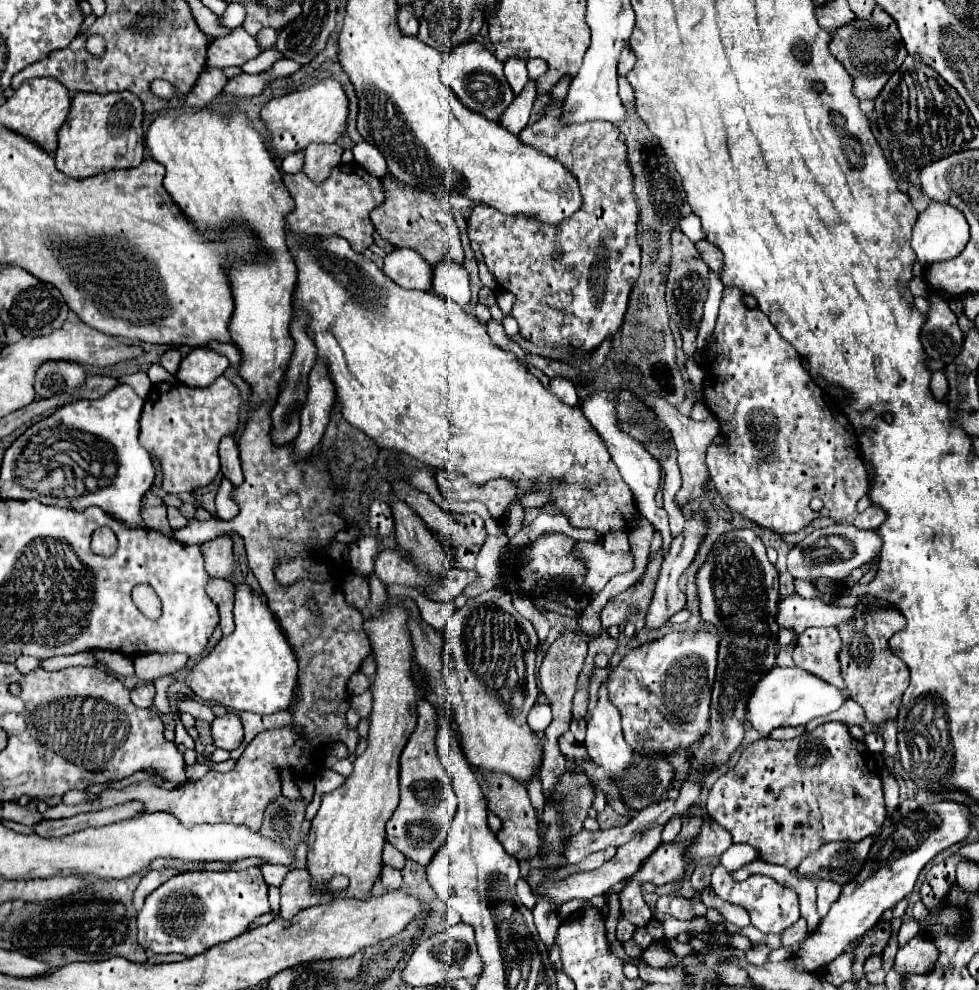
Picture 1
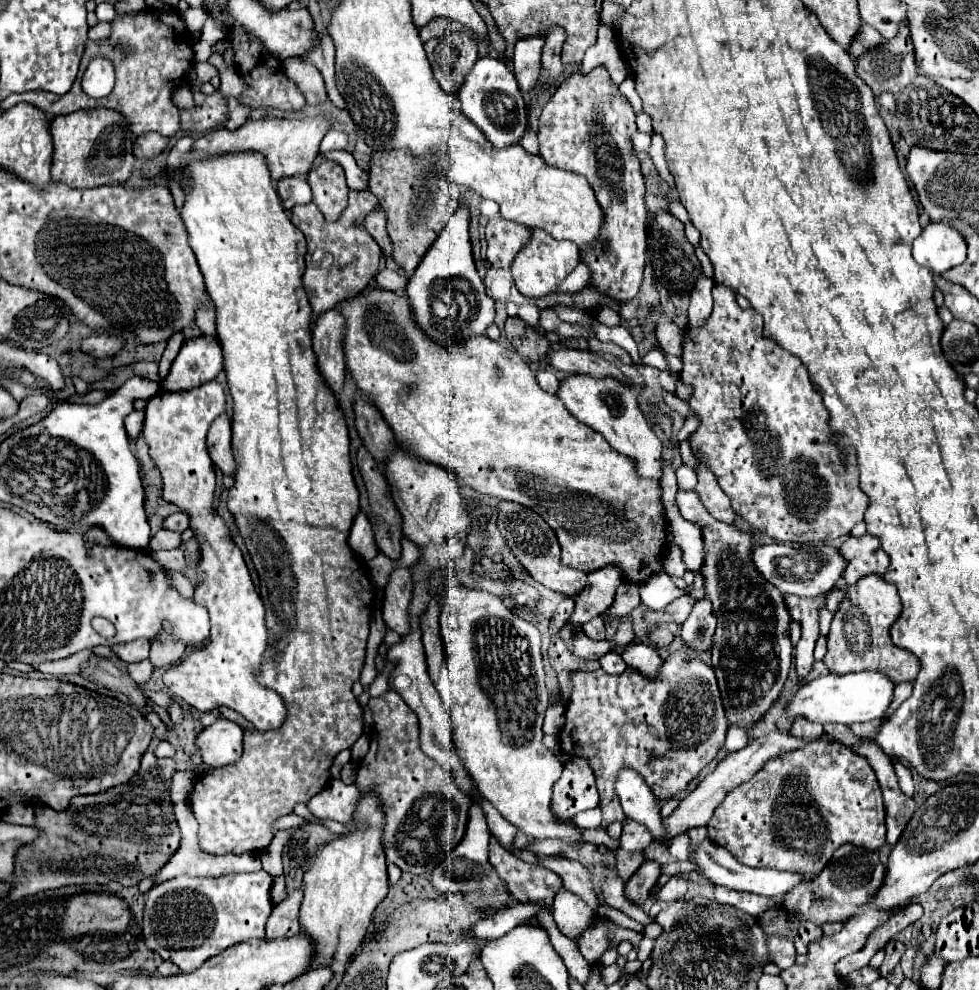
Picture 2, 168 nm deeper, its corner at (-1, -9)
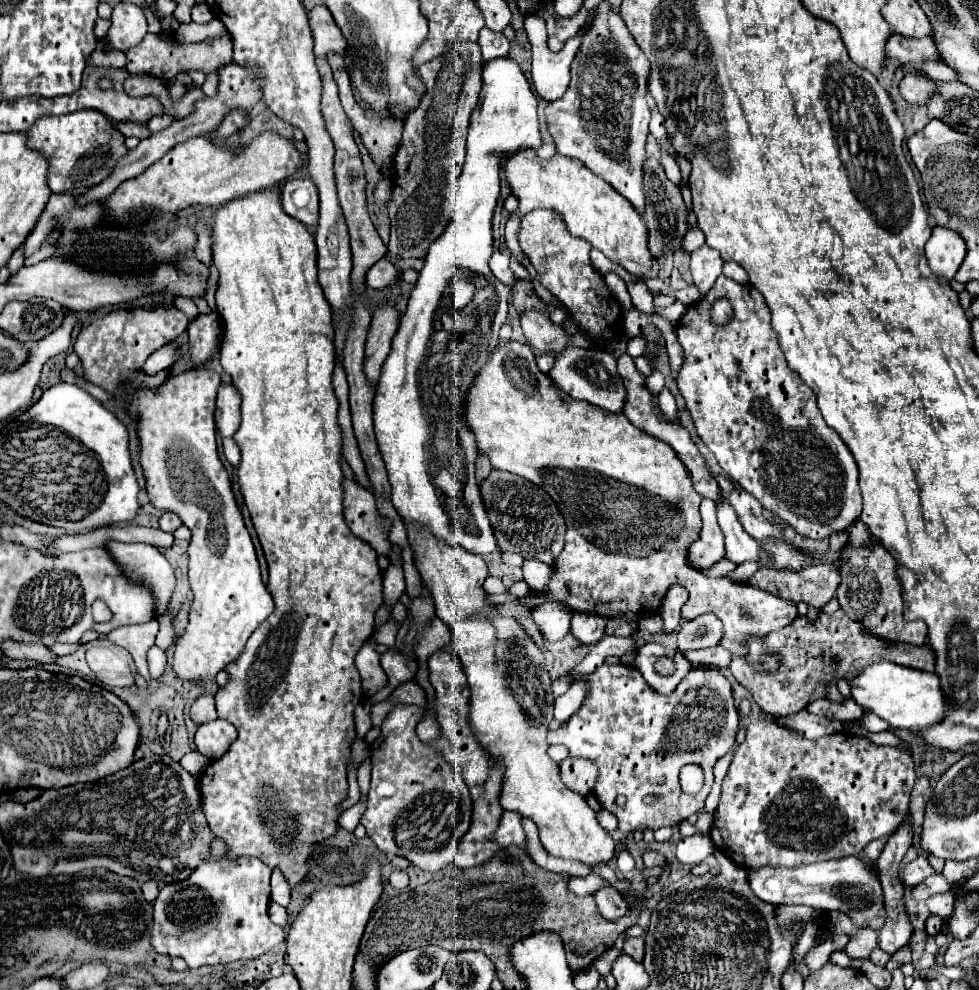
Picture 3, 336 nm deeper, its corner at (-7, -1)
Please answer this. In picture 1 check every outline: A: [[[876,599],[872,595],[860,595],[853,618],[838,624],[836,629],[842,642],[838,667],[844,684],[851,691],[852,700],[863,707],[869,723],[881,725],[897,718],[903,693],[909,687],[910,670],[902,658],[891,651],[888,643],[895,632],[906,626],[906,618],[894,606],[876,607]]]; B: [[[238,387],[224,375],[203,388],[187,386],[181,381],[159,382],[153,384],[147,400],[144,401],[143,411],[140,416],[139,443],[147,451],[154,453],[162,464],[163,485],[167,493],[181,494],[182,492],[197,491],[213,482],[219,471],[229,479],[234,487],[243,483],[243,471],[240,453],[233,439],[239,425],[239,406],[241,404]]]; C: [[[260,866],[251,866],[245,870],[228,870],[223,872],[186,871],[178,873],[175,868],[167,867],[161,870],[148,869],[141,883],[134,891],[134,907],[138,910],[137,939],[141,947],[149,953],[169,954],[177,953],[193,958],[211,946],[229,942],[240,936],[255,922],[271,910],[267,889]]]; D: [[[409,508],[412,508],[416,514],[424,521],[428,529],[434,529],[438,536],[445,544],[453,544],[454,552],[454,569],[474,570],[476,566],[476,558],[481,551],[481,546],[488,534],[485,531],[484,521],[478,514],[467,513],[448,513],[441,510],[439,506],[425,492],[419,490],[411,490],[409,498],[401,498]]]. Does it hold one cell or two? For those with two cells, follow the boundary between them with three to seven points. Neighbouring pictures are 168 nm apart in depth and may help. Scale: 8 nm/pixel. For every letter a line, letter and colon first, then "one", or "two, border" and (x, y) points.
A: one
B: two, border (232, 435), (230, 433), (223, 435), (218, 442), (217, 455), (220, 470)
C: two, border (177, 873), (175, 872), (144, 898), (140, 911)
D: one

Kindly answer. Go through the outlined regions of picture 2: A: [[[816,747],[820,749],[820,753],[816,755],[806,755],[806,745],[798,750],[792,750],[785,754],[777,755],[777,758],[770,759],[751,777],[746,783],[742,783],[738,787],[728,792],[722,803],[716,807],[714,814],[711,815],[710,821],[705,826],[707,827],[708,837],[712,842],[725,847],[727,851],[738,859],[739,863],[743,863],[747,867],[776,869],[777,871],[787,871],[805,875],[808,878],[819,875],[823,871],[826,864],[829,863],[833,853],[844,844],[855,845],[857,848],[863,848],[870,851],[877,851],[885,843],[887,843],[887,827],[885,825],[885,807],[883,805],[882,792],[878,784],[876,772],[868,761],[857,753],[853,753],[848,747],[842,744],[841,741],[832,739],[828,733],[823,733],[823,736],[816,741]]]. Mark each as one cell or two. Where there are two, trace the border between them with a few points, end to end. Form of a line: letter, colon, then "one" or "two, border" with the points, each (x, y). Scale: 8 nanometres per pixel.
A: one

